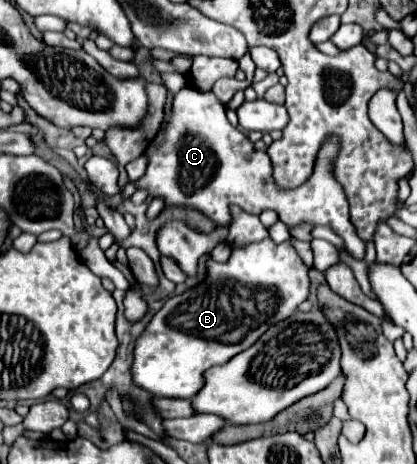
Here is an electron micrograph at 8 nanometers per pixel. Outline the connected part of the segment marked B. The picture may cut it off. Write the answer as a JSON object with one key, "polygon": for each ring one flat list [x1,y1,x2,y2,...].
{"polygon":[[263,239,263,241,251,243,251,245,243,247,243,249,235,249,235,251,231,253,231,259,229,259,227,263,209,261,209,275,207,275,207,279,205,279,201,285,197,285,195,289,189,289,189,291,183,293,183,295,171,297,171,299,151,317,151,321,149,321,147,327,145,327,145,331,143,331,141,337,137,339,135,351,133,351,133,365,131,365,131,379,133,379,133,383,135,383,137,387,153,393,155,397,191,399,191,397,201,389,201,385,203,385,203,371,207,371,207,369,213,367,213,365,223,365,223,363,227,363,233,355,237,355,237,353,241,353,243,349,251,347,251,345,259,339,261,333,265,333,273,323,277,323,277,321,281,321,281,319,287,319,287,317,297,309,297,305,307,299,307,295,309,295,309,275,307,275,307,271,309,271,309,269,305,267,305,263,301,263,299,255,293,251,293,247,291,247,289,241,283,241,283,243,275,245,271,239]]}

